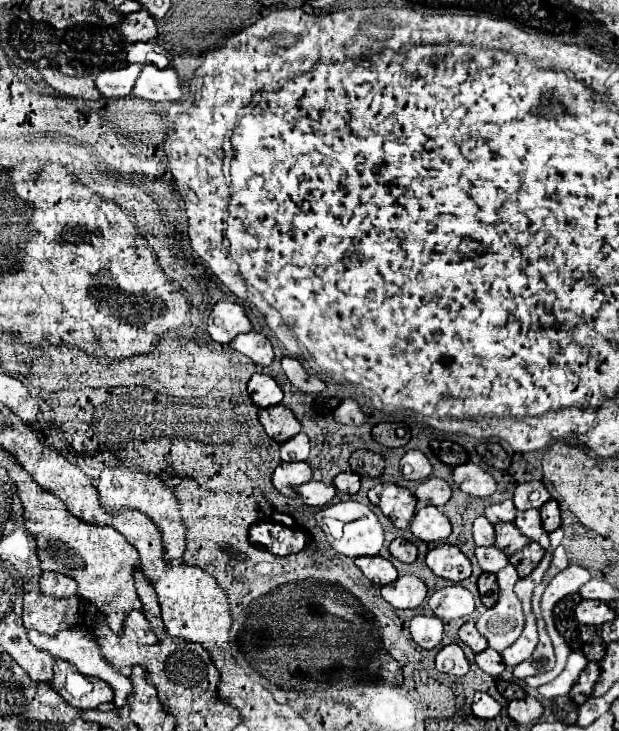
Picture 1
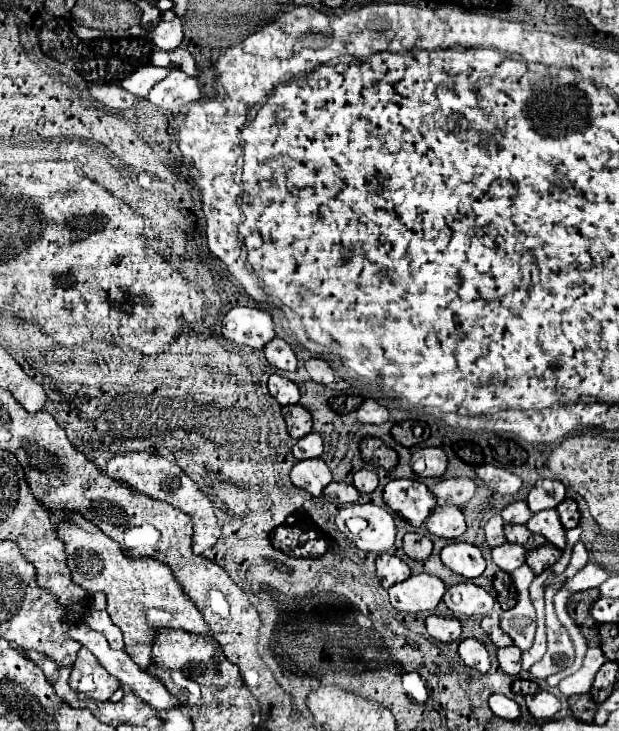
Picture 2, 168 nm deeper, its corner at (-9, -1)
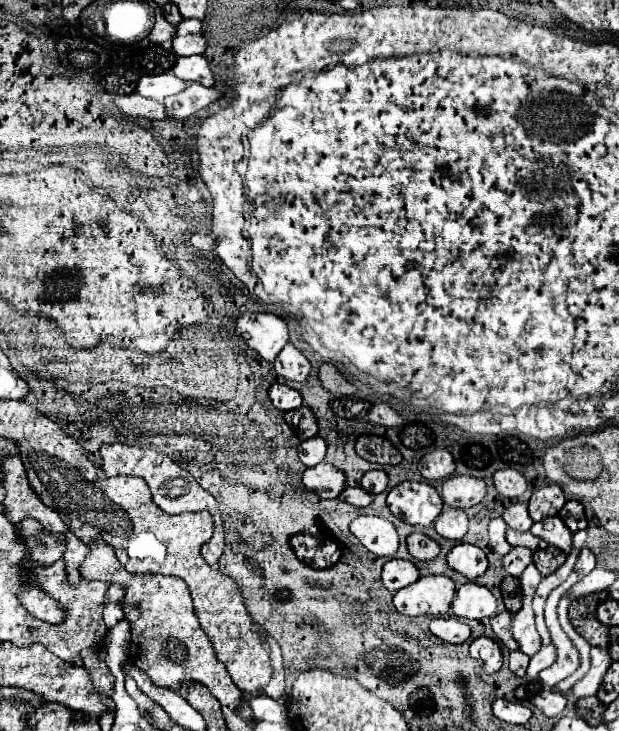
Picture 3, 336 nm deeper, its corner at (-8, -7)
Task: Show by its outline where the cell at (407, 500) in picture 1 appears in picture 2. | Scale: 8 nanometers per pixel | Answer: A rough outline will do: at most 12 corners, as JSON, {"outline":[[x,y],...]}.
{"outline":[[389,481],[383,501],[413,527],[437,505],[423,483]]}

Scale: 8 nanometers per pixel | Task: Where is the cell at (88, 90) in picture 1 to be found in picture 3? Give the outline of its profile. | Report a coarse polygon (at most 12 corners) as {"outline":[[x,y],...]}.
{"outline":[[140,95],[116,97],[130,117],[168,119],[166,107]]}

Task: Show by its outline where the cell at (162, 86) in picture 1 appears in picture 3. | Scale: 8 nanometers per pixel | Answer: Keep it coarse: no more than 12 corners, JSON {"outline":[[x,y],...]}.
{"outline":[[190,83],[186,91],[166,97],[170,117],[188,119],[208,107],[220,93]]}

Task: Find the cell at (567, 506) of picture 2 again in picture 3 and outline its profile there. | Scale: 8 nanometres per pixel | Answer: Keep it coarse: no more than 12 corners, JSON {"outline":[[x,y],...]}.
{"outline":[[566,501],[560,511],[562,521],[572,533],[588,527],[584,505]]}

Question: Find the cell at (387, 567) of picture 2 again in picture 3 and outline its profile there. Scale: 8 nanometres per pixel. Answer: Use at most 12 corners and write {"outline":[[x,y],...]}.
{"outline":[[390,559],[382,581],[390,593],[420,579],[412,561]]}

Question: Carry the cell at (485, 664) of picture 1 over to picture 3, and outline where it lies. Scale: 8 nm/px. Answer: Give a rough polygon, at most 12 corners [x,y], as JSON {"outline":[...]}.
{"outline":[[510,651],[510,671],[526,675],[530,657]]}

